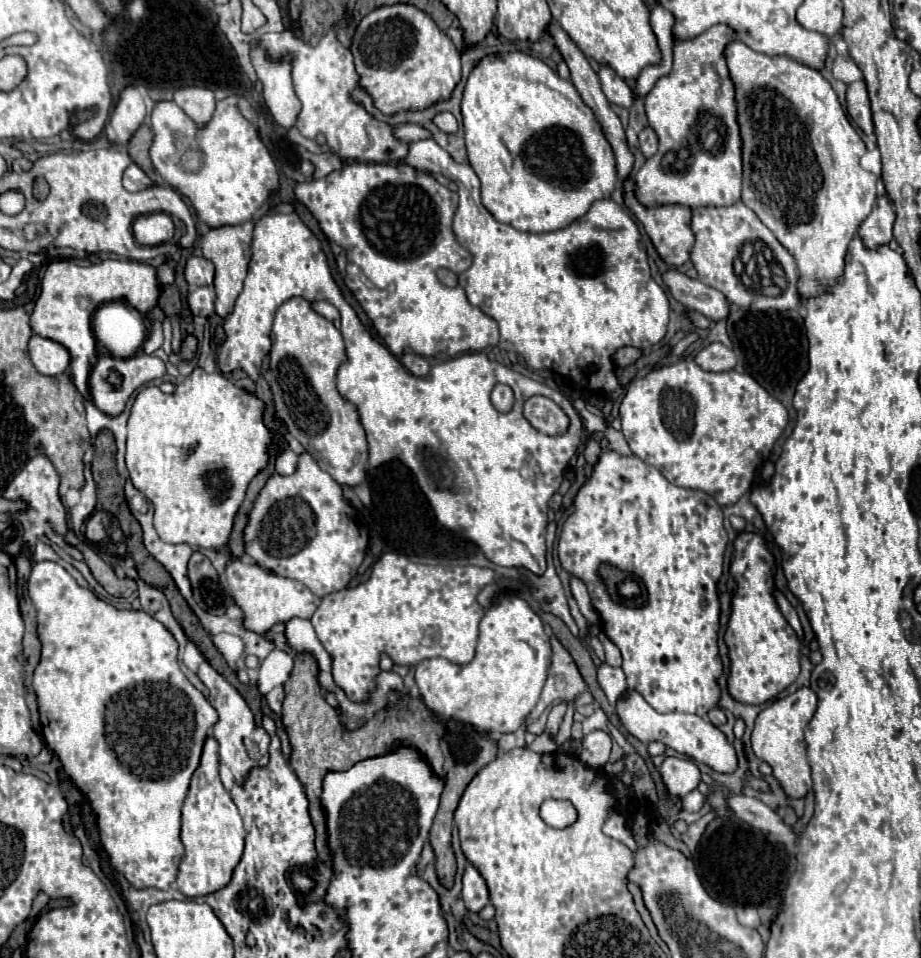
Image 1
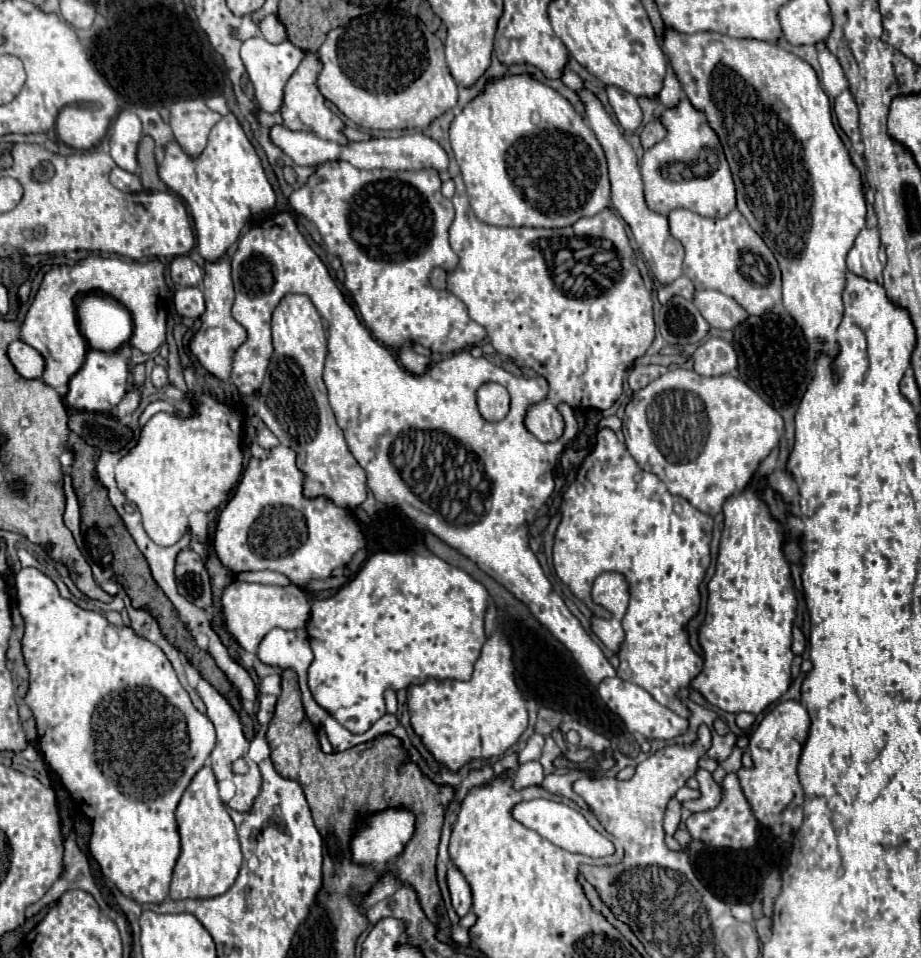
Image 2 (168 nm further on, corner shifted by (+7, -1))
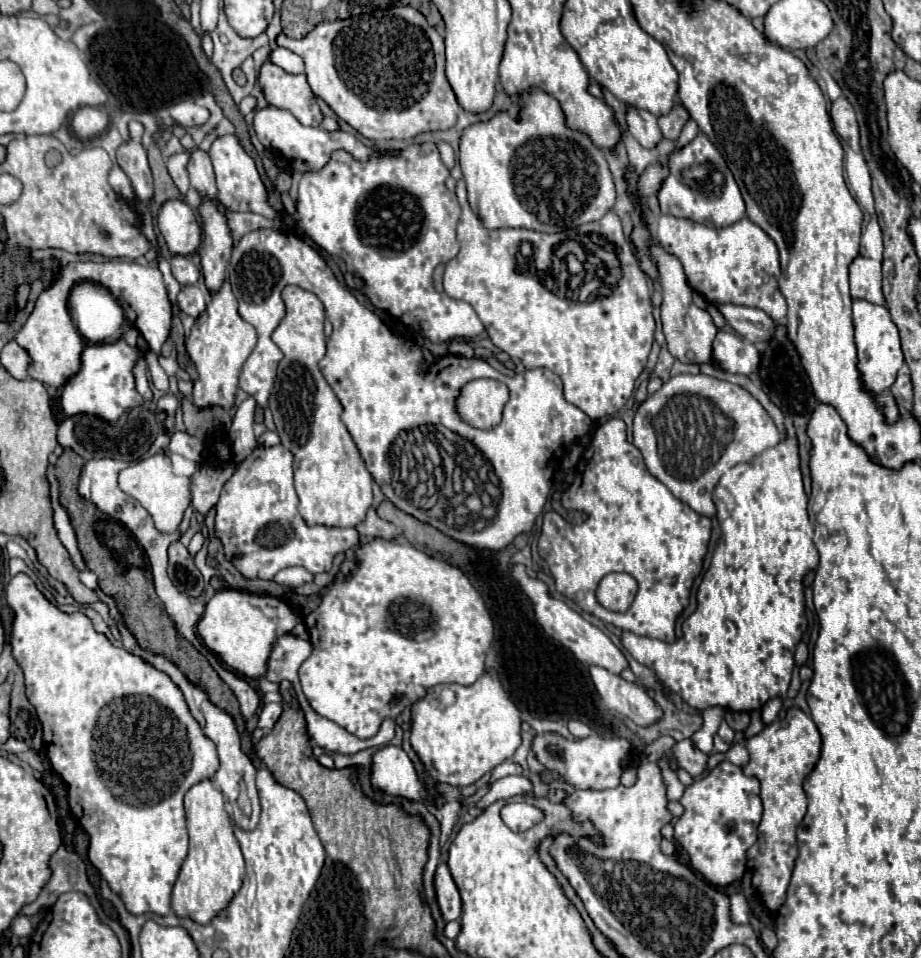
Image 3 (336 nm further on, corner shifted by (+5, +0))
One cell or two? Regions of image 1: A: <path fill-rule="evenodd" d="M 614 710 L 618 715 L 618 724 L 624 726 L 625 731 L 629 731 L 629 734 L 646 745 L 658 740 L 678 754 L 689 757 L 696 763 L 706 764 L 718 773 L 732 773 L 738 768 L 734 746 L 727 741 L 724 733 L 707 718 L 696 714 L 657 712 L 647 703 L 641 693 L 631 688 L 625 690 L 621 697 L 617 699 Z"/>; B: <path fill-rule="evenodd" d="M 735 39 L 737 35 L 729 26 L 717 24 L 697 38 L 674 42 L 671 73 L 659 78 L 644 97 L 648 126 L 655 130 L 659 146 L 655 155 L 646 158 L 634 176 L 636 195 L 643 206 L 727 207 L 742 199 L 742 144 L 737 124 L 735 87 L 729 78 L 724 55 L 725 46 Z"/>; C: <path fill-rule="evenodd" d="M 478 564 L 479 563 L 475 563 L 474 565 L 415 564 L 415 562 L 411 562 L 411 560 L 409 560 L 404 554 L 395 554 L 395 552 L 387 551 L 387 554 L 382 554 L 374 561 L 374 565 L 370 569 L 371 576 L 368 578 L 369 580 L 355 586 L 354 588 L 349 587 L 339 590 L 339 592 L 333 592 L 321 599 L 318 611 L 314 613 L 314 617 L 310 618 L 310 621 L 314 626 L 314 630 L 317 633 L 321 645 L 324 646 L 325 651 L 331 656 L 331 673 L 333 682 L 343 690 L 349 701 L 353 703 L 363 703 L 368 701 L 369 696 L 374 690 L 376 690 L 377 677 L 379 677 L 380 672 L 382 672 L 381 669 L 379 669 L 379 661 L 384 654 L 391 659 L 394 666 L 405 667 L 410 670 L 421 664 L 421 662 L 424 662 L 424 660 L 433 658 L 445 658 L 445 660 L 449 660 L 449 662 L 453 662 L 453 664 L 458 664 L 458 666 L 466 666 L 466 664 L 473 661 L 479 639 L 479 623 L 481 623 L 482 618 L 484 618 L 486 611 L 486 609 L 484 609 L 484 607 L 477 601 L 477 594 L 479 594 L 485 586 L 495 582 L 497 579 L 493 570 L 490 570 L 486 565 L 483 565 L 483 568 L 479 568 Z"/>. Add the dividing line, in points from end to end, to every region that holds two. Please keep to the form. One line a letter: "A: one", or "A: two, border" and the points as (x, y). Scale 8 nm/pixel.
A: one
B: one
C: one

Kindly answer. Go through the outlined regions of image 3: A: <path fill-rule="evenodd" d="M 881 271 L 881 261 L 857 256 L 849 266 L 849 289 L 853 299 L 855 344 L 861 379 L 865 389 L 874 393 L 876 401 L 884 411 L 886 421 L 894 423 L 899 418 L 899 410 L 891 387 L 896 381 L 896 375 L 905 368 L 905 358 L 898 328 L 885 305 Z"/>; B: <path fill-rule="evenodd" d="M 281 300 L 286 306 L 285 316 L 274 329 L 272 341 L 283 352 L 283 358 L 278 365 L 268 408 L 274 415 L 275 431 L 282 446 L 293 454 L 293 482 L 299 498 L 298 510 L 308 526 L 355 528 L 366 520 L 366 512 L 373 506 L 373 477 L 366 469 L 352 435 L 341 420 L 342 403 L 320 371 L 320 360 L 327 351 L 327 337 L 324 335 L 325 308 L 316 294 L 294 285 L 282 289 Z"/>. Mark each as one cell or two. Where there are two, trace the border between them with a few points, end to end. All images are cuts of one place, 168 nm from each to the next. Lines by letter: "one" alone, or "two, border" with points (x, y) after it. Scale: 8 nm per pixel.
A: two, border (853, 300), (866, 299), (872, 303), (885, 306)
B: one

